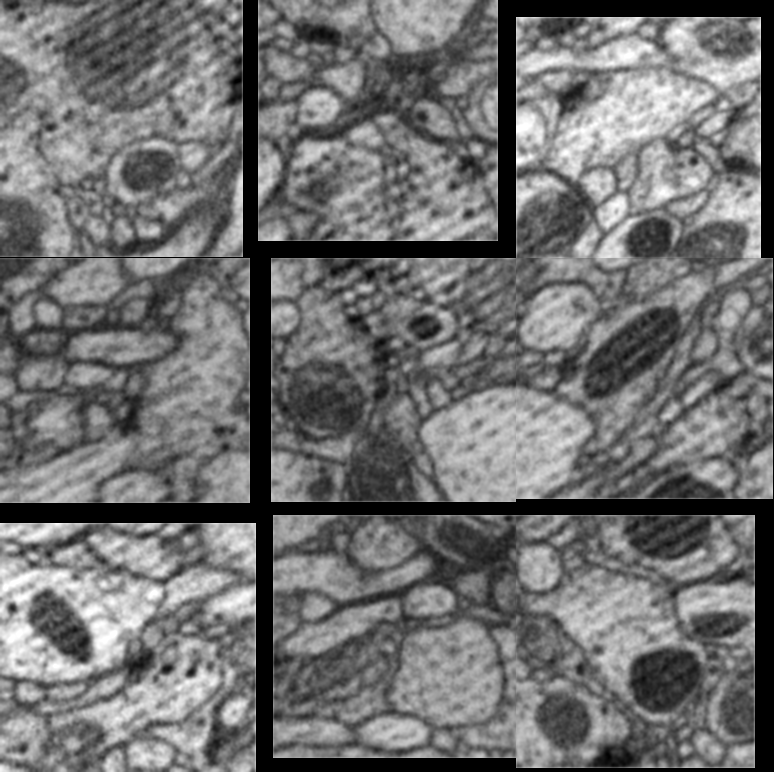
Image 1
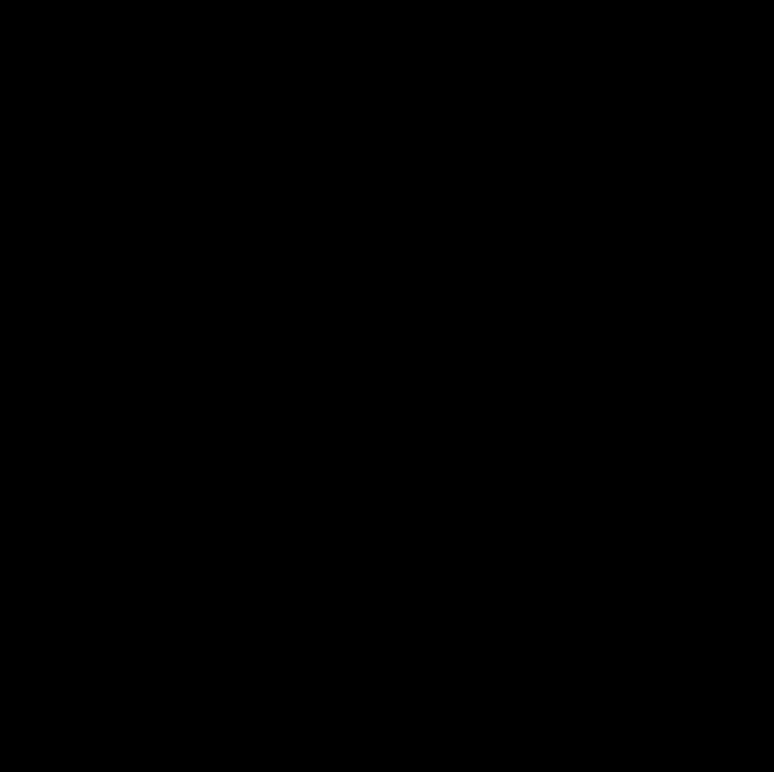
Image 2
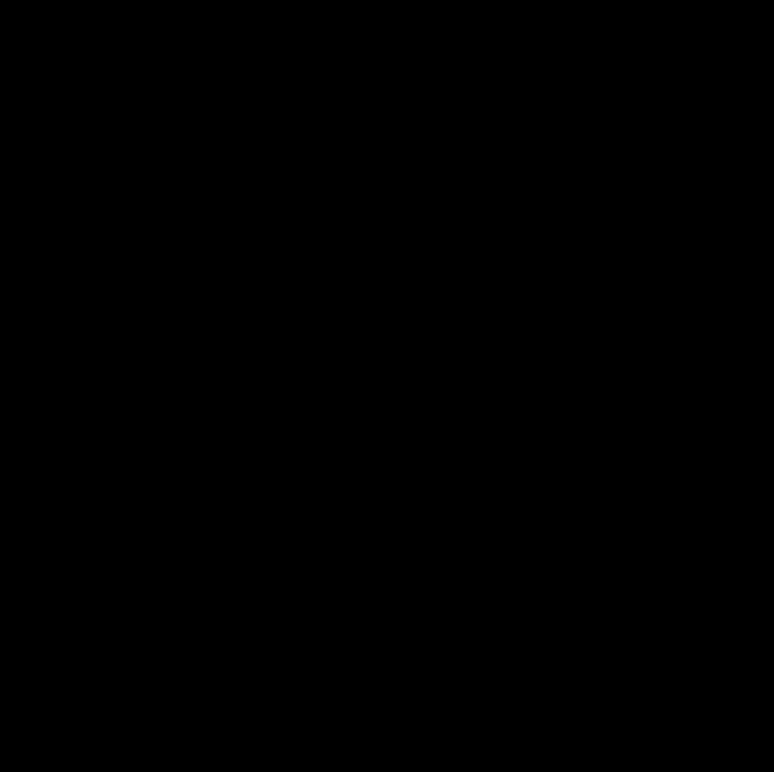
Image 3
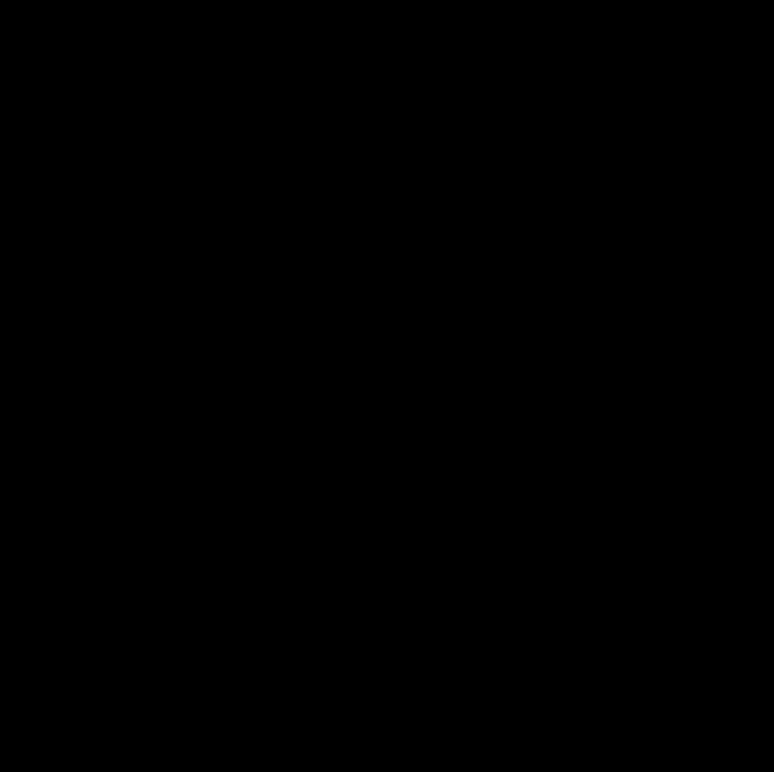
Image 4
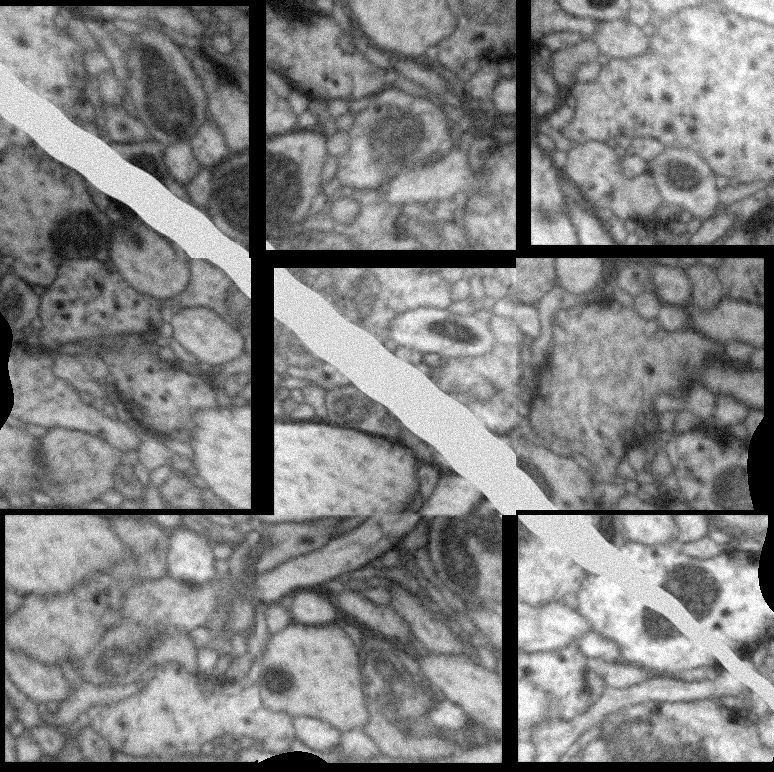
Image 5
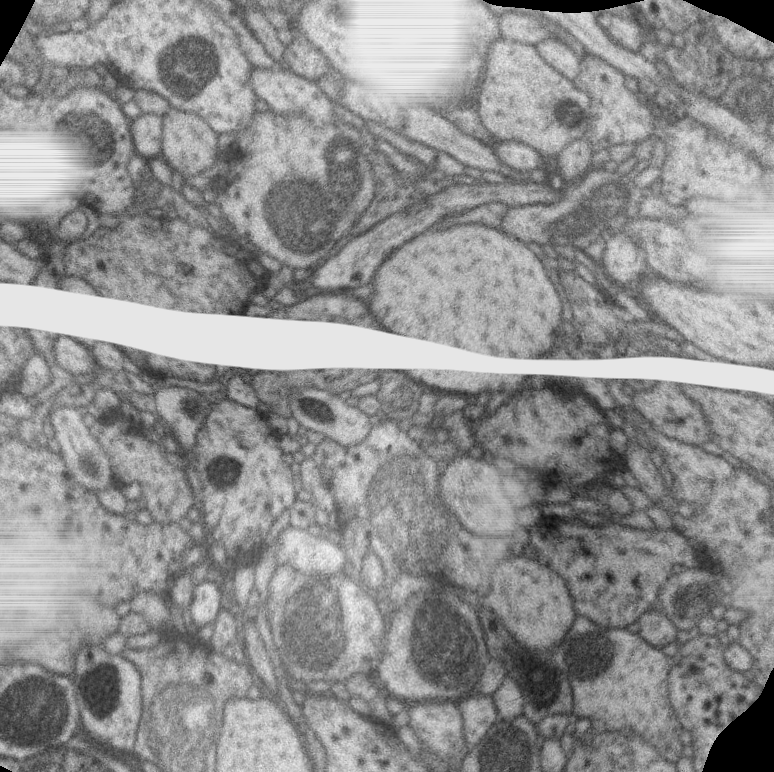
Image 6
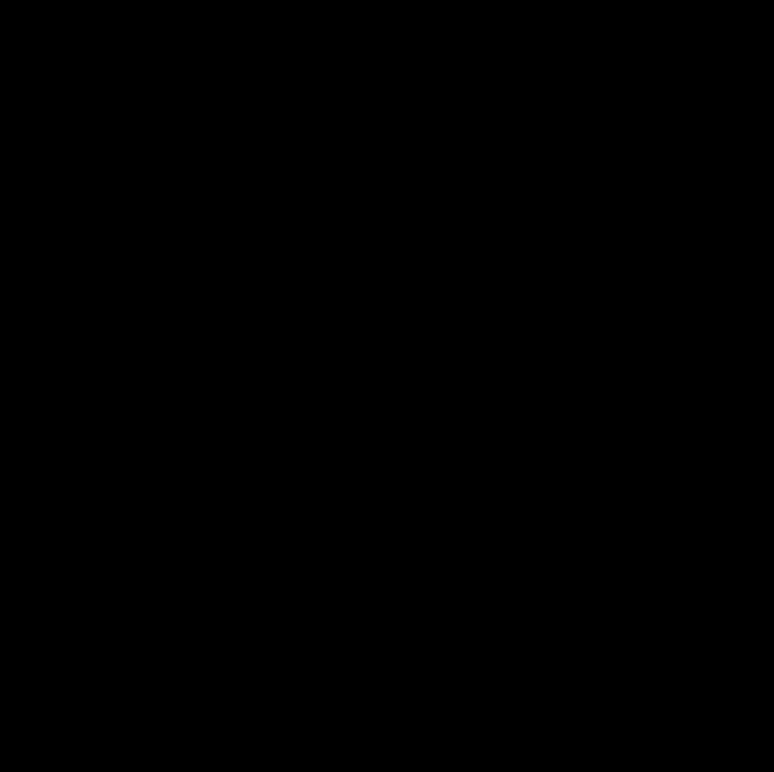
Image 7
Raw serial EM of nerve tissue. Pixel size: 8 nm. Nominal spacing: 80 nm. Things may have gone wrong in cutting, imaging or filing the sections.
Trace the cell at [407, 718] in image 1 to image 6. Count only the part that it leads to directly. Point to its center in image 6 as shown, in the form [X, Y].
[562, 57]

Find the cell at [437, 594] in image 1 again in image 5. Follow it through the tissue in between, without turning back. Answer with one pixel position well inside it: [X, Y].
[310, 609]

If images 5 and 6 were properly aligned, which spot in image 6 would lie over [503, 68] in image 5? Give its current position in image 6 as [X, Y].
[203, 636]

